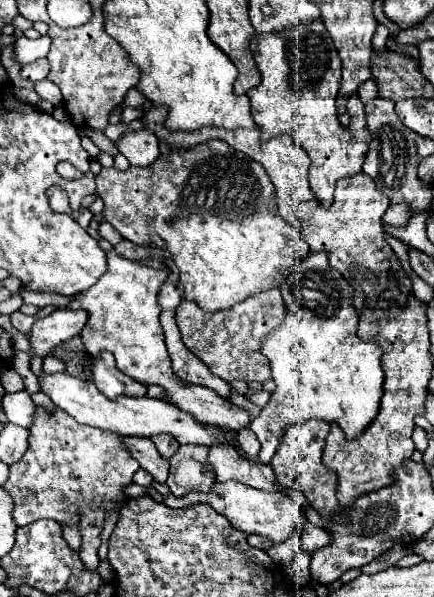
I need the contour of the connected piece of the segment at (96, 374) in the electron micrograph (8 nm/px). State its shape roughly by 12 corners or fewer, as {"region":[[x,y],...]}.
{"region":[[103,353],[93,363],[93,383],[107,399],[143,397],[147,387],[115,367]]}

